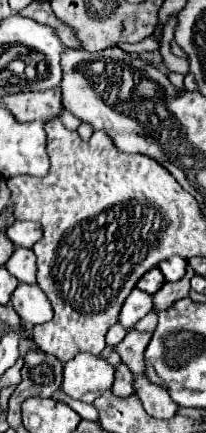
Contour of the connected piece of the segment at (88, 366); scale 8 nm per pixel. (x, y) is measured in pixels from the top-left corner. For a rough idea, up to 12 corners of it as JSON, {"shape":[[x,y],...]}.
{"shape":[[79,353],[61,389],[93,403],[113,385],[113,365]]}

